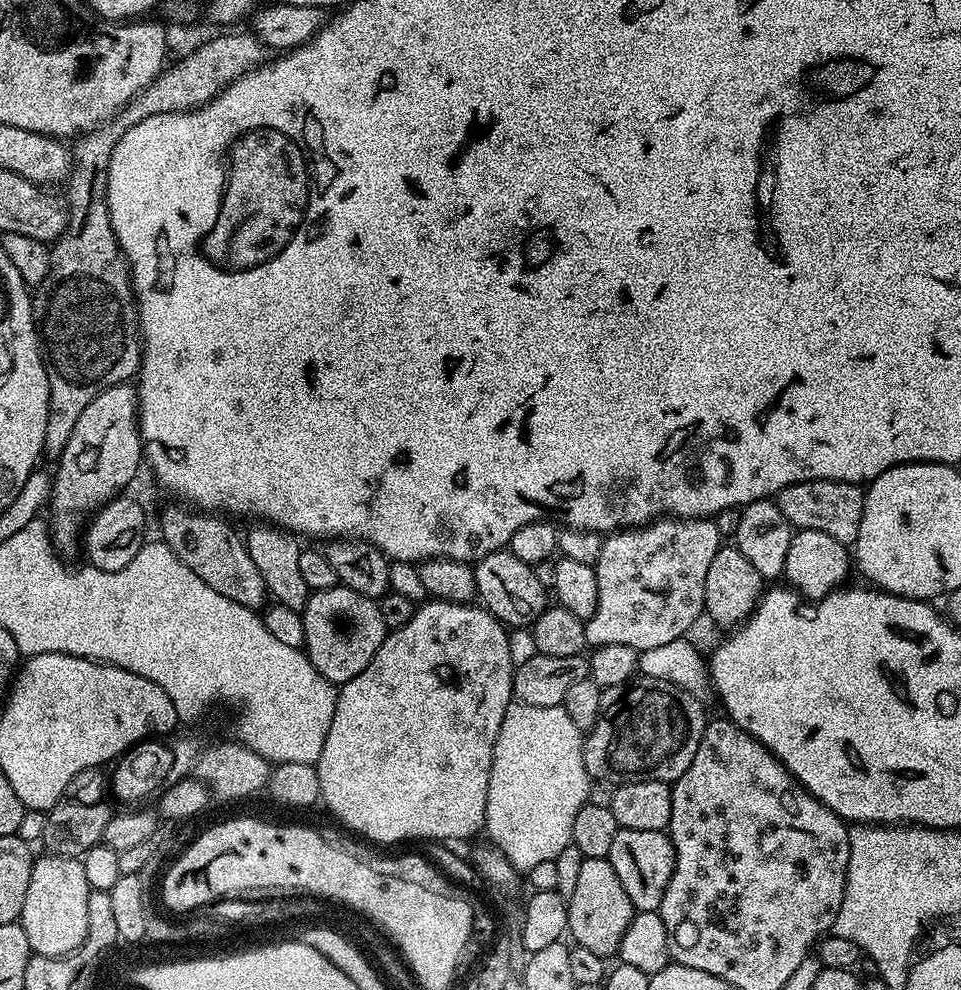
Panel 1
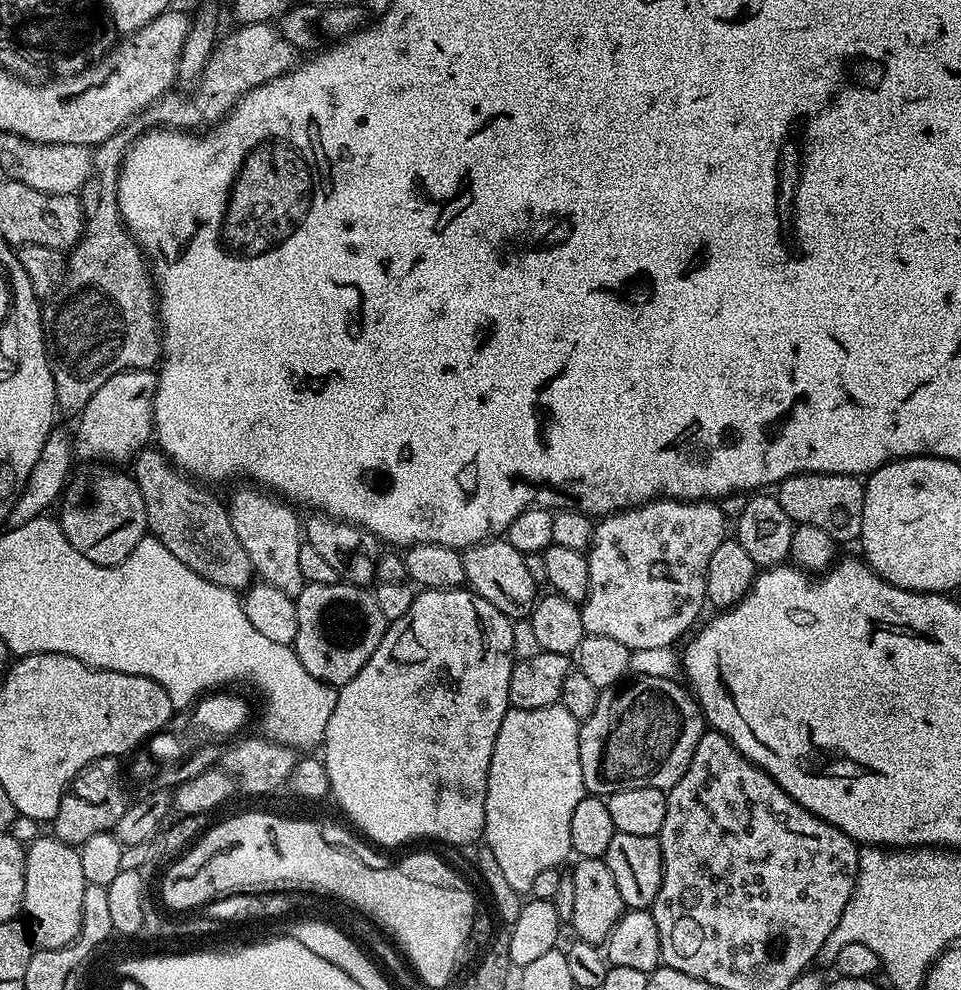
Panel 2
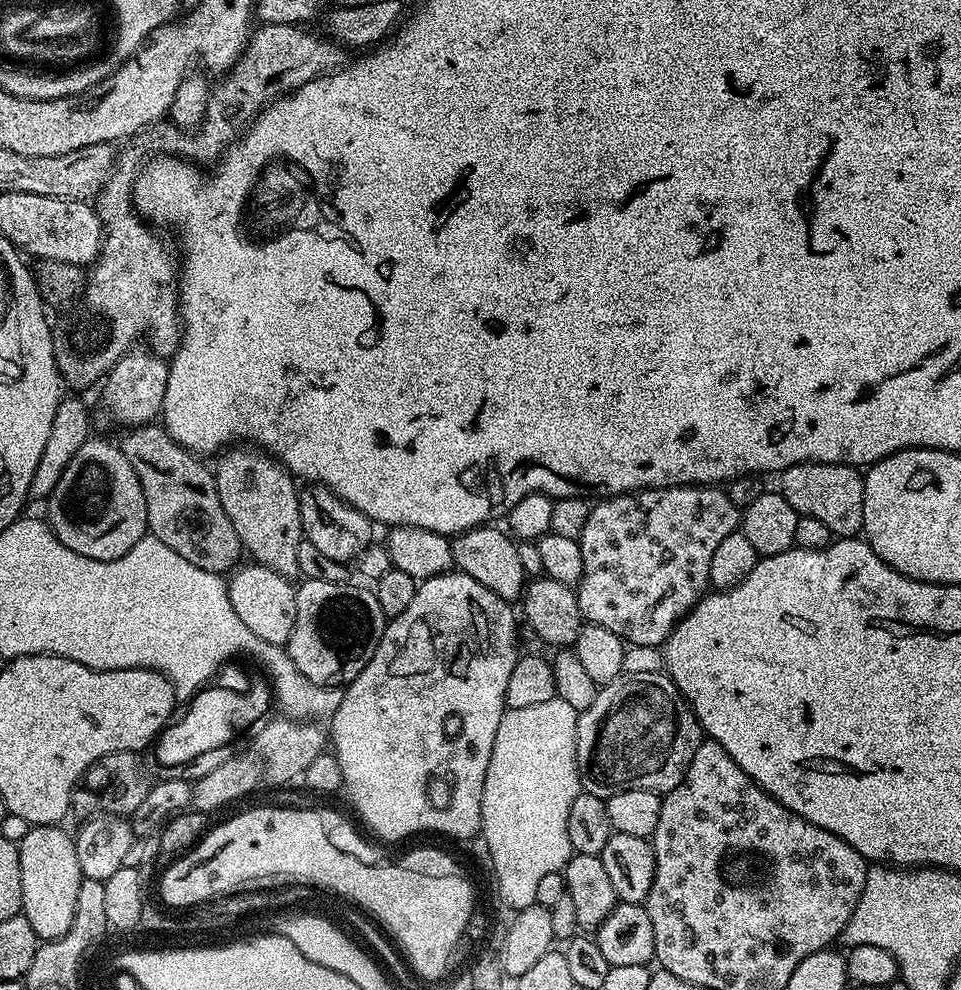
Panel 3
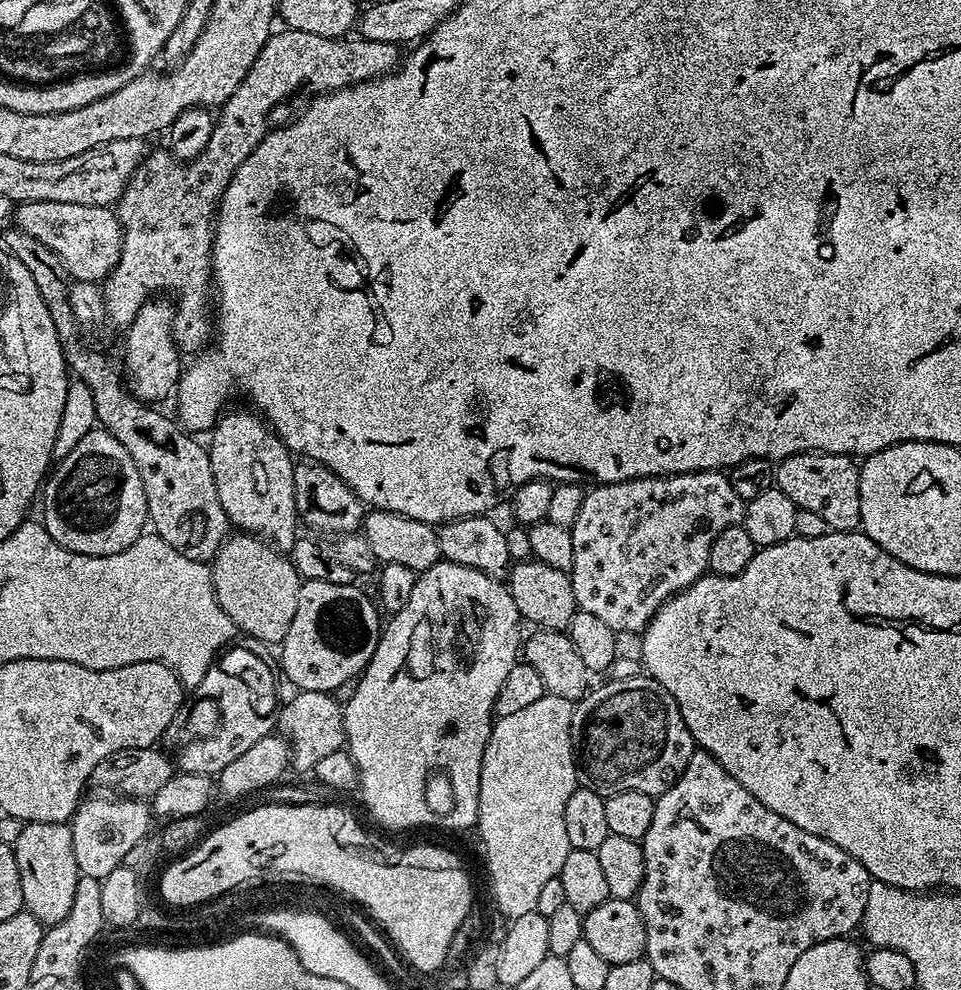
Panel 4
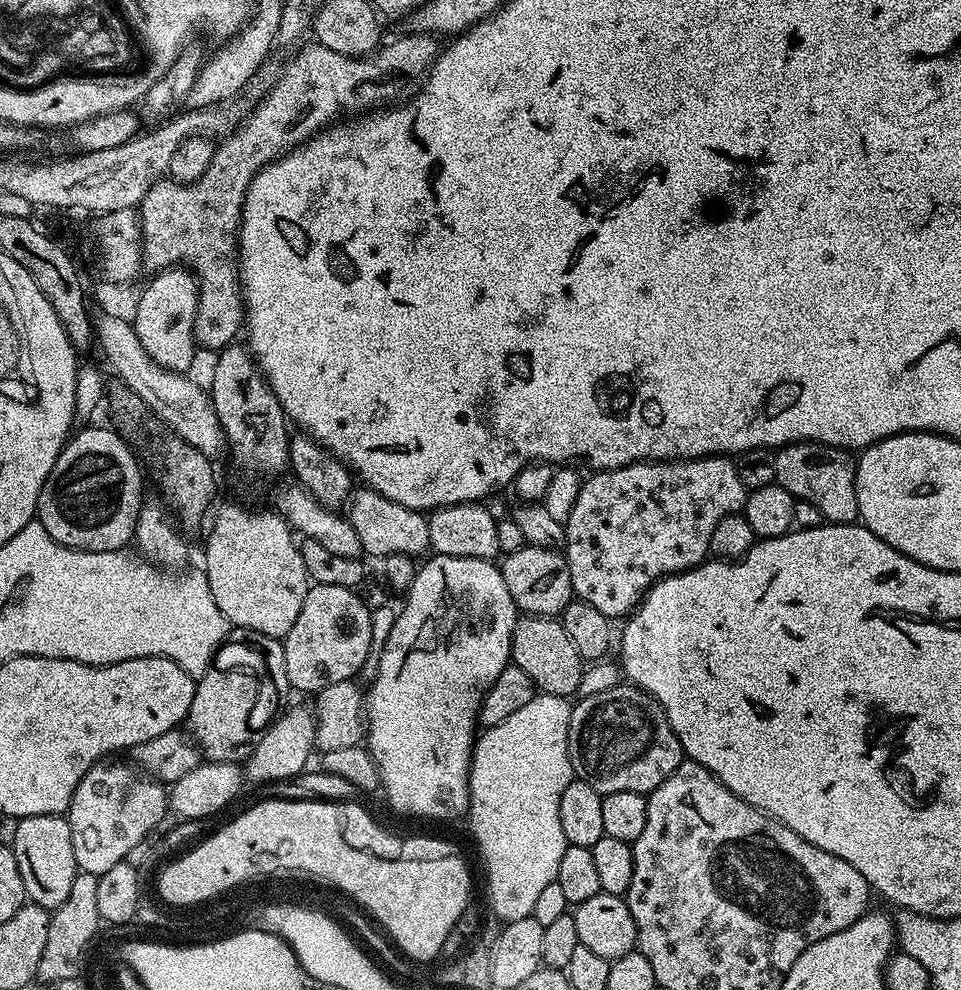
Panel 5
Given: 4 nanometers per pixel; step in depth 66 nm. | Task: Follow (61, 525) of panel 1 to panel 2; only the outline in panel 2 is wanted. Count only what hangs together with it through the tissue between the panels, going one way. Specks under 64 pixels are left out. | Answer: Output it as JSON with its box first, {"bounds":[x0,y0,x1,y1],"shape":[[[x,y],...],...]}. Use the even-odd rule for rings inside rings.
{"bounds":[74,368,156,466],"shape":[[[127,368],[114,374],[95,392],[94,398],[78,413],[74,452],[79,459],[81,456],[84,460],[120,466],[123,460],[131,461],[149,447],[154,436],[152,399],[156,396],[156,377],[155,371],[146,368]]]}

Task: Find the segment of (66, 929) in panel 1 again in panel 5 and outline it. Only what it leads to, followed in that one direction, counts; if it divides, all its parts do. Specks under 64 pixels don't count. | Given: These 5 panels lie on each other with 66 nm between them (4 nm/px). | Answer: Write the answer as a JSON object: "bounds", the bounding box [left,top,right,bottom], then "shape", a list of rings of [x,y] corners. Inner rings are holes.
{"bounds":[10,814,78,910],"shape":[[[38,814],[17,819],[14,842],[10,847],[22,874],[25,897],[40,908],[55,910],[62,906],[70,895],[70,886],[74,886],[78,871],[67,815]]]}

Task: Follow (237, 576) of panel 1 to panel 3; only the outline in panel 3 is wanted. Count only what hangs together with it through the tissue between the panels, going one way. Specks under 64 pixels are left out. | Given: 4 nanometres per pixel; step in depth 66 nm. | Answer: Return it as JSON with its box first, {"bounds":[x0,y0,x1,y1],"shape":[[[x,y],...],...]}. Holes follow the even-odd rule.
{"bounds":[120,425,242,574],"shape":[[[139,425],[129,429],[127,432],[129,433],[125,436],[123,441],[121,440],[120,447],[132,468],[134,468],[134,472],[136,472],[136,476],[138,476],[138,480],[140,480],[144,492],[147,510],[147,531],[162,542],[166,542],[166,546],[170,546],[170,550],[175,550],[176,553],[182,554],[182,558],[186,558],[186,562],[194,562],[194,566],[202,566],[202,570],[210,570],[211,572],[219,572],[221,574],[231,573],[233,569],[241,563],[240,556],[242,557],[242,549],[238,534],[235,533],[234,526],[230,523],[230,518],[226,517],[226,512],[222,509],[222,502],[221,498],[218,497],[216,479],[213,471],[209,467],[207,469],[199,461],[201,459],[195,453],[191,453],[188,449],[174,442],[174,440],[170,438],[168,432],[165,431],[161,425]]]}

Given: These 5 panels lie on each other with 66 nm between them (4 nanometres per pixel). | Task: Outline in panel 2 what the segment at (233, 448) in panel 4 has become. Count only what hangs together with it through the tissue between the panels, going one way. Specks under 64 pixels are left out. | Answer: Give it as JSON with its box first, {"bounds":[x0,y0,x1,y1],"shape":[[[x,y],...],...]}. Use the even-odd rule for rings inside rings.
{"bounds":[226,486,306,598],"shape":[[[260,486],[244,487],[248,488],[238,489],[232,497],[226,500],[230,523],[234,528],[234,533],[238,534],[238,542],[242,542],[242,550],[246,550],[246,554],[250,554],[253,573],[263,583],[274,586],[274,590],[282,590],[282,594],[294,598],[298,594],[302,594],[306,583],[302,578],[302,569],[298,562],[298,550],[302,543],[301,517],[296,517],[297,509],[287,499]]]}

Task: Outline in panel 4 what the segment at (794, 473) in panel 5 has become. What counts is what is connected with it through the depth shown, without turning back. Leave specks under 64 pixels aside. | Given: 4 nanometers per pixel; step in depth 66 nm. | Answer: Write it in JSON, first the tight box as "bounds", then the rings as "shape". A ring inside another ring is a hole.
{"bounds":[774,452,862,532],"shape":[[[799,452],[779,461],[774,468],[775,487],[790,498],[799,510],[810,510],[819,514],[829,530],[833,532],[850,532],[860,528],[862,498],[860,497],[860,464],[853,457],[834,454],[833,452]]]}

